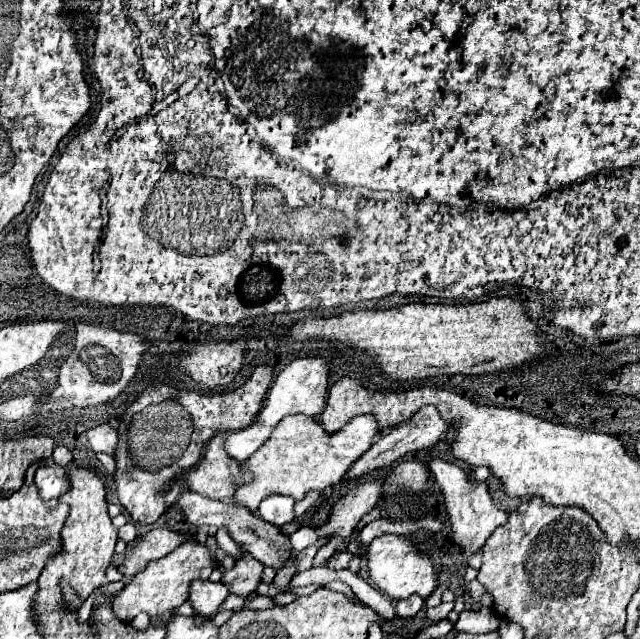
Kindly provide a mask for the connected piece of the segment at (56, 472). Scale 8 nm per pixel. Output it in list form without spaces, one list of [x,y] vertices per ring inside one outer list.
[[[41,466],[35,472],[35,484],[39,488],[39,496],[43,500],[53,500],[59,498],[61,492],[67,490],[67,474],[63,466]]]

